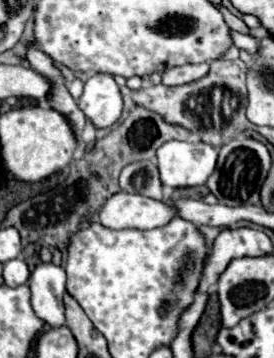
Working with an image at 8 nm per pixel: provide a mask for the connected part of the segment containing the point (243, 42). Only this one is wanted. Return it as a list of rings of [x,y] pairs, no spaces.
[[[231,30],[229,34],[231,34],[231,40],[233,40],[233,44],[235,44],[237,48],[247,50],[249,54],[255,54],[255,52],[257,52],[257,42],[255,42],[255,38],[251,38],[251,36],[247,36],[247,34],[241,34],[241,32],[235,32],[235,30]]]

